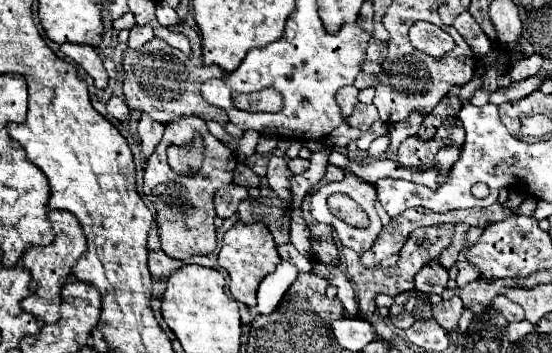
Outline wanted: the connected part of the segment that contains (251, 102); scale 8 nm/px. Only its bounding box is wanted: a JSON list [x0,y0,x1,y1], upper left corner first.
[233,88,283,112]

